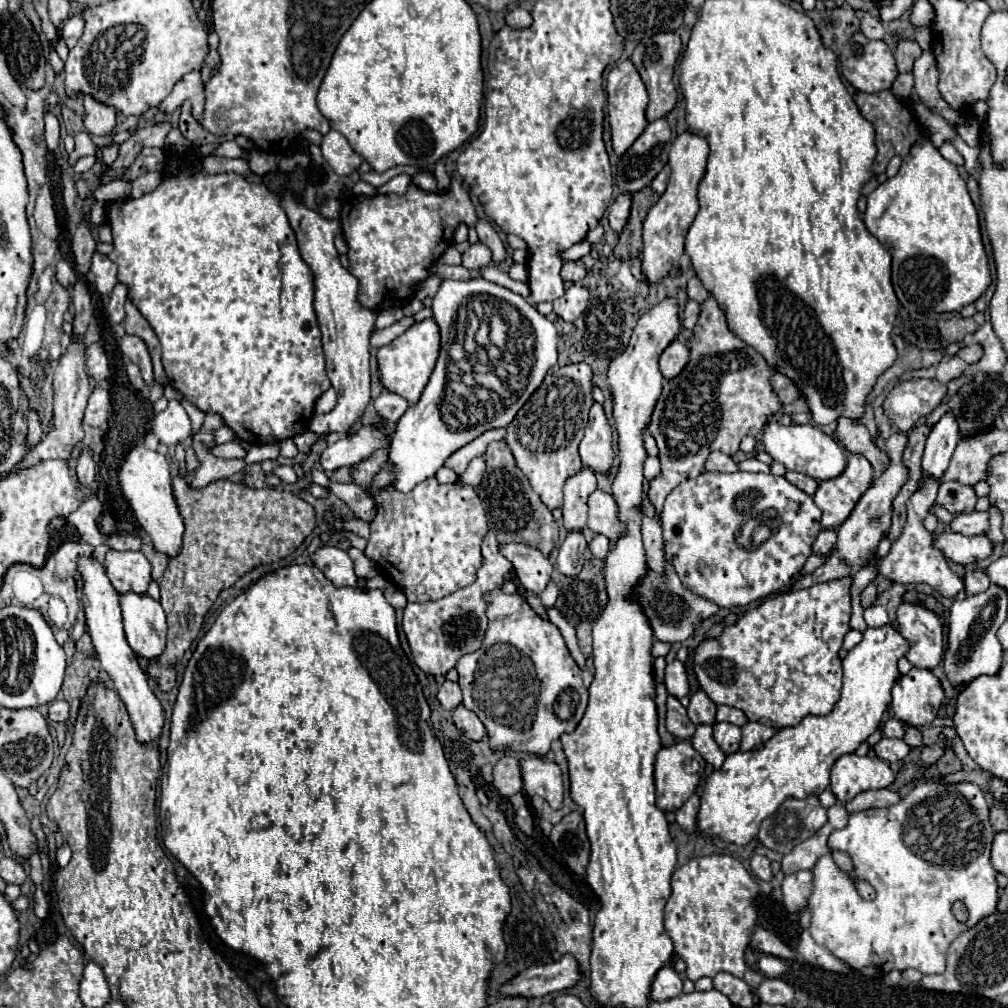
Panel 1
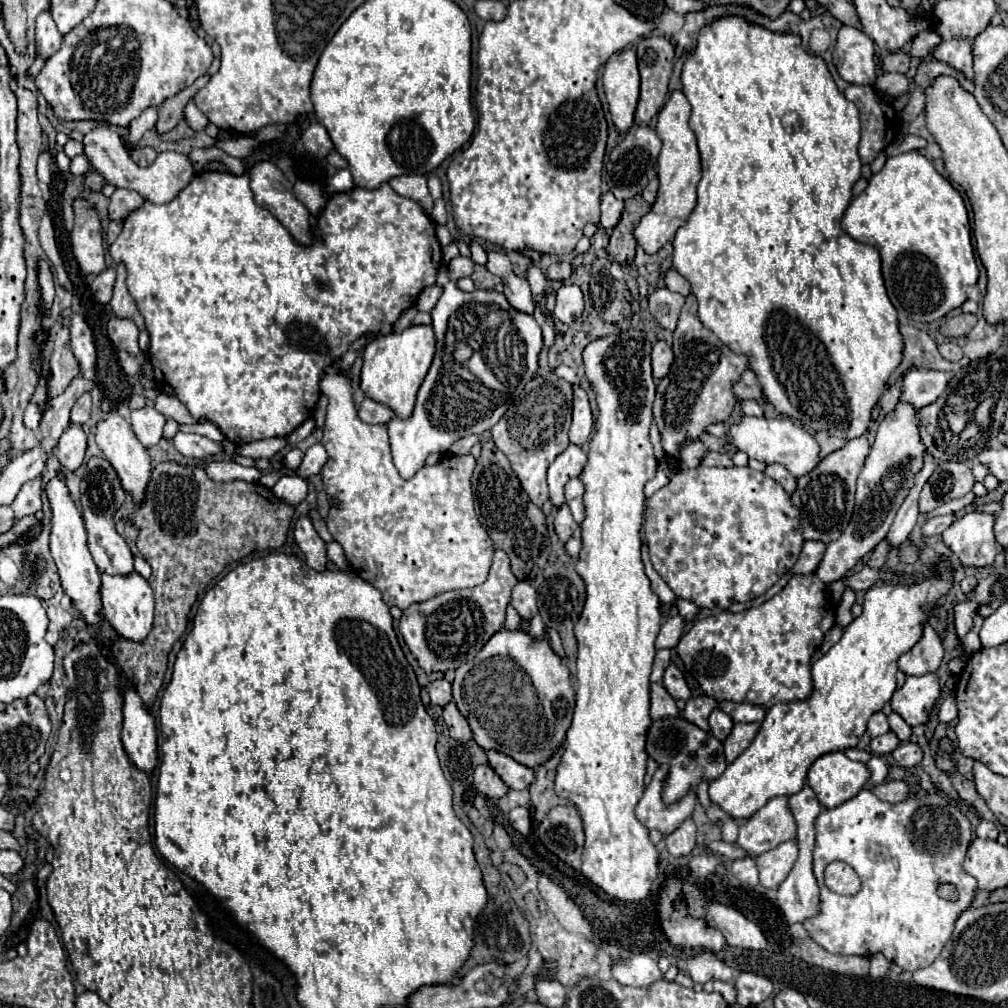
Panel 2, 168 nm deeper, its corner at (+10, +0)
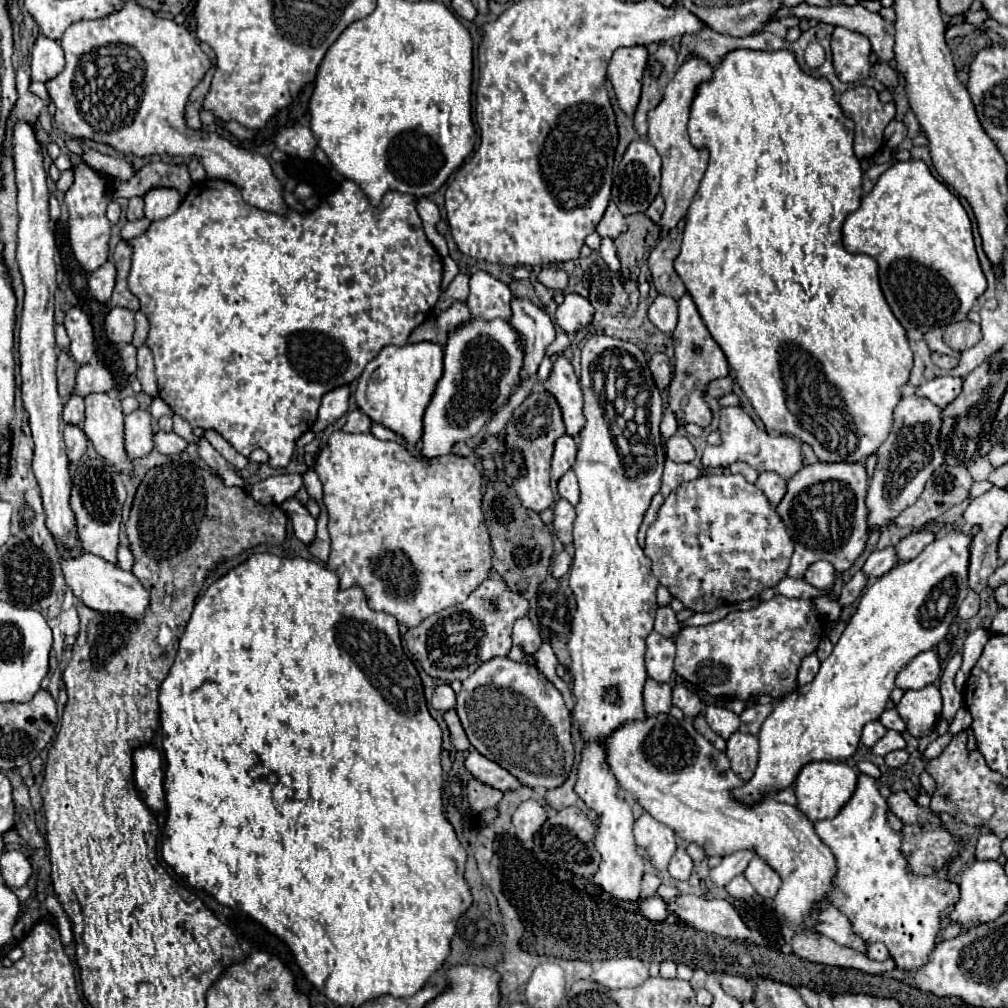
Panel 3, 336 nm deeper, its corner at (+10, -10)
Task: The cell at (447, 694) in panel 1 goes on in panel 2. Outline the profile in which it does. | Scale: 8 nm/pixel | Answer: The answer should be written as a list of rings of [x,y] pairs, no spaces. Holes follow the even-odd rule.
[[[441,678],[441,680],[435,680],[429,684],[429,696],[431,696],[431,702],[437,704],[437,706],[445,706],[449,704],[453,698],[451,698],[451,684]]]

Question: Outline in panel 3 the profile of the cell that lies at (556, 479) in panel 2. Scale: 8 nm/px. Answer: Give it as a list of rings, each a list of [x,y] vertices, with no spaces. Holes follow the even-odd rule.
[[[563,434],[561,438],[557,438],[553,460],[551,460],[551,482],[553,484],[557,484],[559,478],[575,464],[575,456],[577,456],[575,438],[569,434]]]

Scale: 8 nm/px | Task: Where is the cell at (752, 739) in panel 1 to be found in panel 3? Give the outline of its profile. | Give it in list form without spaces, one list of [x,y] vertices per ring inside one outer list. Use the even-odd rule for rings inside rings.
[[[735,732],[727,740],[727,756],[731,760],[731,768],[745,782],[753,778],[753,772],[757,768],[757,754],[759,754],[759,742],[757,736],[753,734]]]

